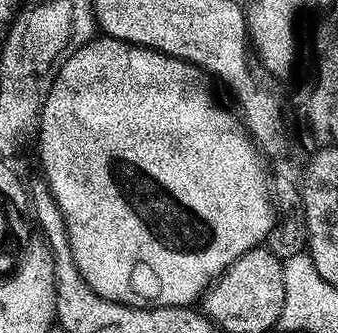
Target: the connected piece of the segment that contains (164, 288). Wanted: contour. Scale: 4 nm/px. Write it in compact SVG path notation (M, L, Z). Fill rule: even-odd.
M103 34L78 48L69 62L61 66L45 98L37 137L39 164L43 167L42 179L63 215L63 222L67 227L67 244L81 278L103 300L161 308L194 305L234 260L241 258L241 254L260 247L271 232L273 196L269 191L269 176L267 180L263 160L259 157L260 149L252 139L246 123L215 101L206 79L208 77L204 70L196 64L190 64L188 60L178 60L176 56L166 56L163 52L142 48L139 44L127 44Z

